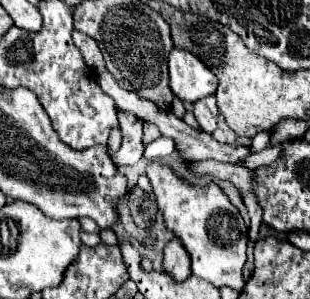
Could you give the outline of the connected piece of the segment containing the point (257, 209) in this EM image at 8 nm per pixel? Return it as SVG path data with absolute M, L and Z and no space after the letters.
M202 160L202 162L194 162L192 168L198 174L212 174L214 178L220 180L230 180L242 194L242 200L250 212L250 230L248 237L252 242L258 240L258 228L262 224L262 206L258 204L258 198L254 194L254 170L246 168L246 166L238 166L238 164L220 164L214 160Z

